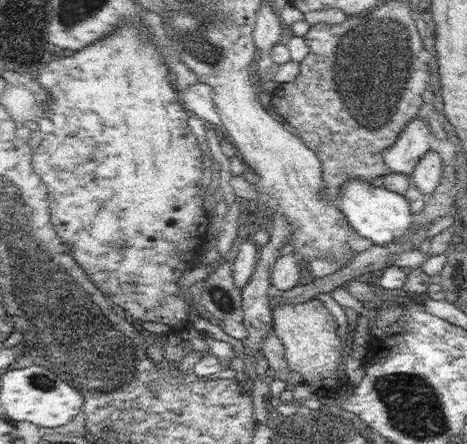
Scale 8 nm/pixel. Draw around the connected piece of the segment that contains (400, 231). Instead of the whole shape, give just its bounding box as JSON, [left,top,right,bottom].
[338,181,414,244]

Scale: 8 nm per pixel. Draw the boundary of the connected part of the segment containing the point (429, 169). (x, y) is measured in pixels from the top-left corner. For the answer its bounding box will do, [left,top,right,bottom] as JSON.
[410,149,443,198]

